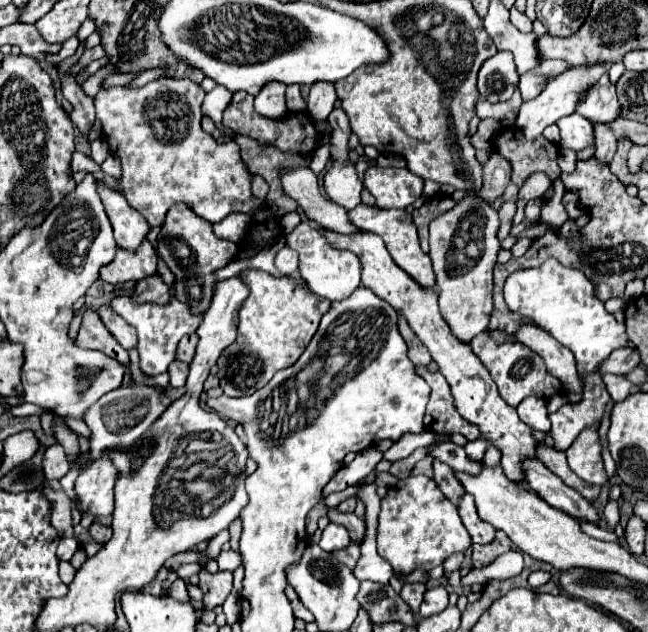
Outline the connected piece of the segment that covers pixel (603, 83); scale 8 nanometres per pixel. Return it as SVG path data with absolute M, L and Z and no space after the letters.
M607 74L585 94L579 102L577 112L591 122L613 122L619 114L619 102L615 86L609 82Z

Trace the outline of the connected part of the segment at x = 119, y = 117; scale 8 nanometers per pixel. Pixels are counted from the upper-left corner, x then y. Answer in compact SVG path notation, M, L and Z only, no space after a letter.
M157 78L149 82L143 88L109 88L109 90L99 90L95 96L95 108L97 108L97 118L103 124L103 134L111 146L111 152L121 158L123 166L123 194L127 202L145 216L145 220L161 228L165 222L165 214L169 212L171 206L183 202L197 216L203 220L215 224L221 222L225 216L233 212L243 212L243 214L253 214L259 208L265 208L265 200L259 200L251 192L251 174L247 166L243 164L239 156L239 146L237 144L217 144L213 136L203 132L201 128L201 102L205 98L205 92L199 84L191 80L173 80L173 78Z

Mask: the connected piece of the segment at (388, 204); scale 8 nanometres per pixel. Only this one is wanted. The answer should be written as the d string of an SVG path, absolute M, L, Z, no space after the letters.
M373 164L365 170L363 184L375 196L377 206L385 210L407 208L423 192L423 178L407 168L379 168Z

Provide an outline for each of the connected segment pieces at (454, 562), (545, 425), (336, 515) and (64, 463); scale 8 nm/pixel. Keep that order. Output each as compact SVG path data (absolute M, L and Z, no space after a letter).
M463 552L463 554L453 554L453 556L449 556L449 558L443 562L443 566L445 566L445 578L447 578L453 570L459 570L459 568L461 568L463 558L465 558L465 552Z
M525 398L525 402L517 406L517 414L533 430L549 432L551 422L547 418L547 402L543 398Z
M331 508L327 512L327 516L329 516L331 522L345 526L347 532L349 532L349 536L351 536L351 540L361 542L361 538L365 536L365 522L361 518L357 518L355 514L347 514L347 512L339 512L337 508Z
M53 444L51 448L45 450L45 456L43 456L43 472L45 472L45 478L49 482L61 480L69 472L69 468L71 468L71 464L69 464L69 460L67 460L61 444Z

